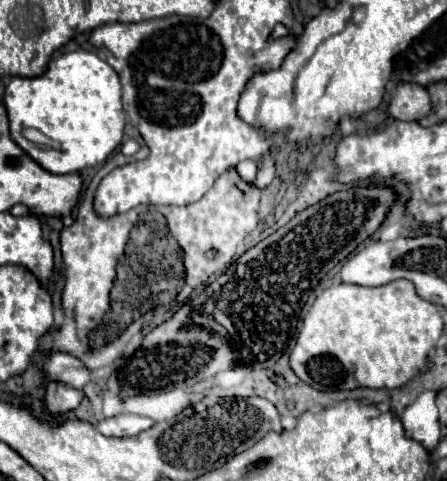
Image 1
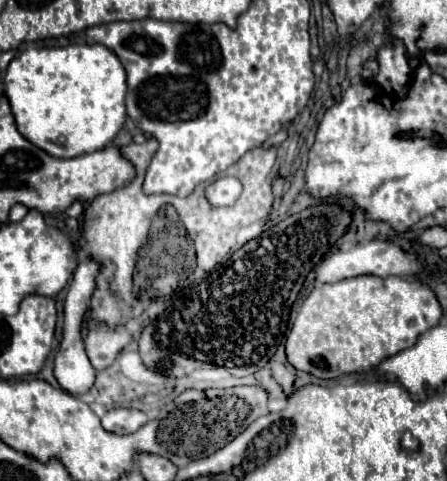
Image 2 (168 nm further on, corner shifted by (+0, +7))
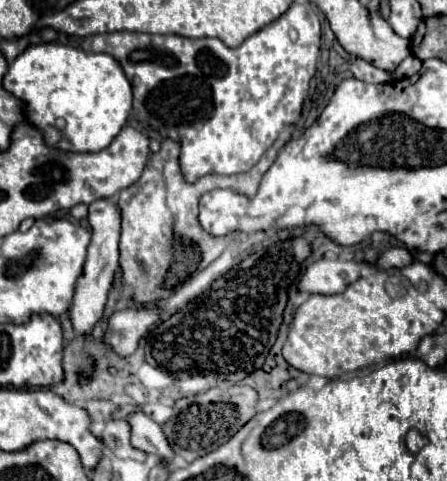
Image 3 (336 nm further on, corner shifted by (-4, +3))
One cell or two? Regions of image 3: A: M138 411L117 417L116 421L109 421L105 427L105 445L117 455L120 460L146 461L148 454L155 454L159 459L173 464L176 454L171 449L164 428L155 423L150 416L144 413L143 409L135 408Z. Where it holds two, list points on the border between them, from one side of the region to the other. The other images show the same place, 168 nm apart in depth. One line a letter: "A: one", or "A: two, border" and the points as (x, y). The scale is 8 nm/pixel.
A: two, border (125, 416), (129, 429), (130, 443), (147, 454)

